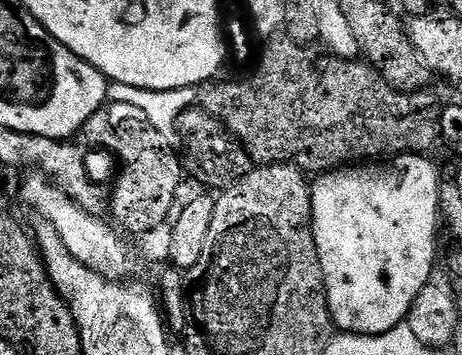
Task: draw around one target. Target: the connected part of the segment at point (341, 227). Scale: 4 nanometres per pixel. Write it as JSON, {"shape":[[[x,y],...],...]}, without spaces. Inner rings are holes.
{"shape":[[[407,154],[387,159],[385,162],[362,162],[357,166],[343,166],[333,172],[321,173],[313,181],[310,190],[310,218],[314,229],[314,241],[318,247],[318,261],[322,267],[322,277],[326,283],[326,297],[330,307],[330,316],[334,320],[335,329],[355,336],[379,336],[392,330],[397,324],[409,317],[412,302],[416,302],[416,294],[431,283],[434,272],[434,259],[438,256],[438,232],[440,236],[440,217],[438,215],[438,185],[440,175],[434,164],[422,154]]]}

